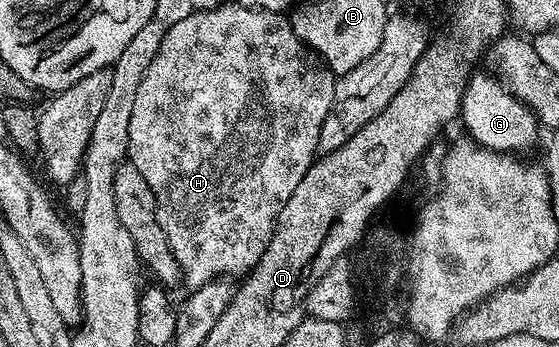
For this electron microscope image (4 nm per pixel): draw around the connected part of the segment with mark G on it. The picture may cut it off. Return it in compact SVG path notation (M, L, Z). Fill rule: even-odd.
M472 72L463 90L461 122L467 128L464 129L466 136L483 149L491 149L495 153L522 154L522 149L529 148L538 139L541 126L535 120L535 114L507 90L498 76L487 73Z

